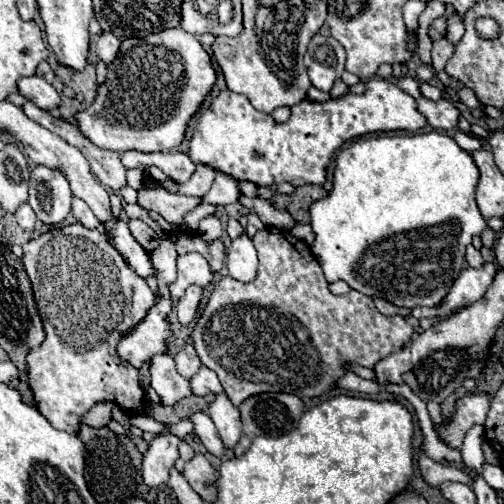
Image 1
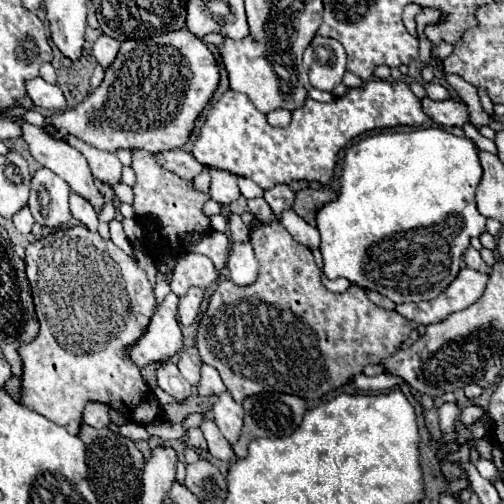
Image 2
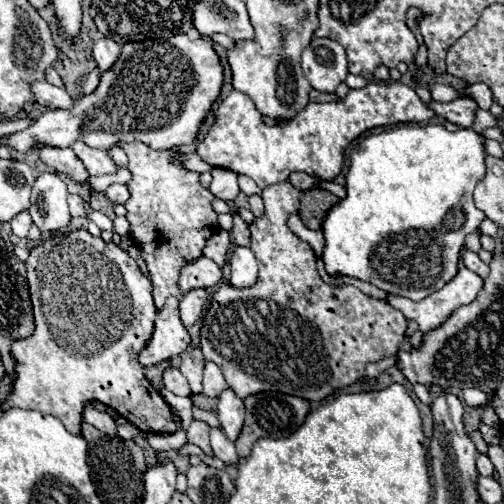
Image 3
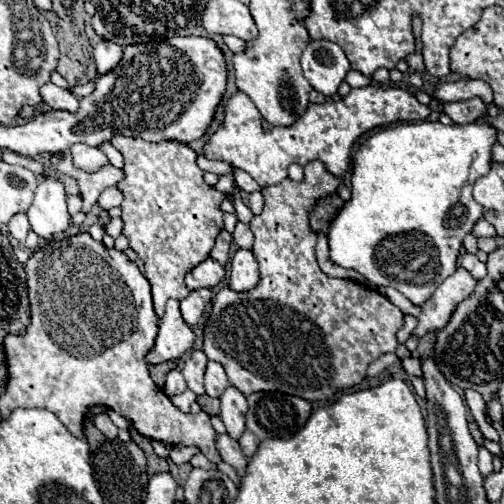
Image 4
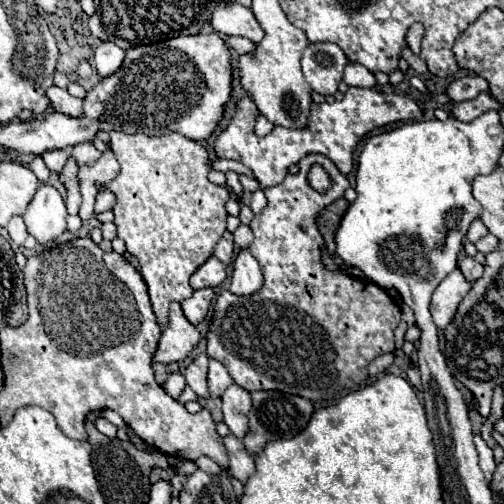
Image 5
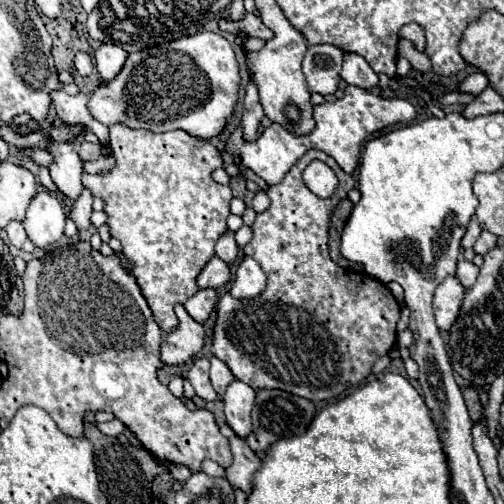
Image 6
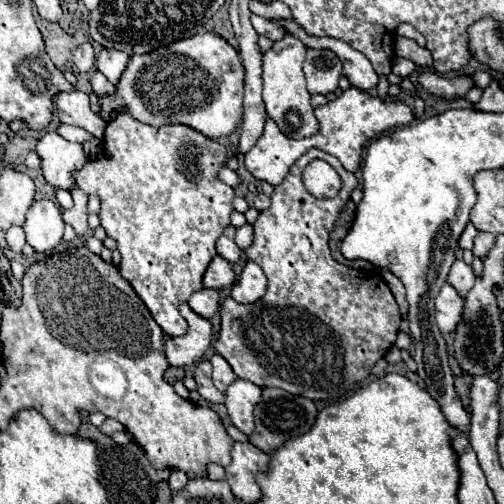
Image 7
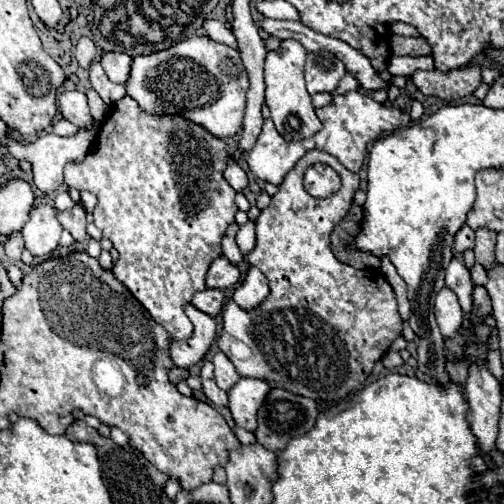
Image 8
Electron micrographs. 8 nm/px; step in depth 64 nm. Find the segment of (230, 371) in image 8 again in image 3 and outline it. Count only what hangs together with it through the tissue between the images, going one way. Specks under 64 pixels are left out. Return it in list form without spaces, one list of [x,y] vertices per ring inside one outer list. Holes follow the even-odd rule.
[[[206,362],[206,366],[204,366],[202,386],[204,386],[204,390],[202,390],[204,396],[220,396],[228,388],[220,368],[216,364],[212,364],[212,362]]]

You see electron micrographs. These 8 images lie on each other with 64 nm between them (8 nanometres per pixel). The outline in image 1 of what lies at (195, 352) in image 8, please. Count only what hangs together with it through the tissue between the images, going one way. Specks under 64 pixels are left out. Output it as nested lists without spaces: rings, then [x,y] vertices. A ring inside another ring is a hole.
[[[160,280],[158,284],[160,284],[162,300],[148,310],[144,320],[140,320],[134,328],[122,334],[116,346],[116,354],[134,368],[140,368],[156,352],[168,352],[170,330],[168,330],[166,314],[170,312],[172,304],[170,304],[166,280]]]

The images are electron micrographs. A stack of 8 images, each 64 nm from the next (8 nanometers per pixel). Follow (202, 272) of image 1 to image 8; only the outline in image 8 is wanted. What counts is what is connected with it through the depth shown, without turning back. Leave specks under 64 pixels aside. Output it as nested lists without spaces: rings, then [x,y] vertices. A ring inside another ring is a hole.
[[[224,256],[216,258],[210,264],[210,270],[206,274],[206,288],[230,288],[240,280],[240,272],[234,264],[230,264]]]

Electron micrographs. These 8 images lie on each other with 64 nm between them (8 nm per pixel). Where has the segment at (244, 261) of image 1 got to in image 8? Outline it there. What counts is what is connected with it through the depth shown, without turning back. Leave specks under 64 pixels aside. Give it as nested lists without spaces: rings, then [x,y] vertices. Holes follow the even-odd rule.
[[[250,266],[244,280],[234,288],[232,300],[240,308],[250,310],[250,308],[256,308],[268,296],[268,292],[270,292],[270,288],[268,288],[266,276],[256,266]]]

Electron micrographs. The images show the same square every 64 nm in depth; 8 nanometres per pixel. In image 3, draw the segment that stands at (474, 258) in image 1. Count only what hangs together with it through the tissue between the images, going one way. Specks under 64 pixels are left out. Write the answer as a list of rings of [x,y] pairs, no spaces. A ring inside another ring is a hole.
[[[464,250],[462,262],[464,262],[464,266],[466,266],[468,270],[476,272],[476,274],[478,274],[478,276],[482,276],[482,278],[486,278],[486,276],[488,276],[488,272],[490,272],[488,264],[484,264],[484,262],[478,258],[478,254],[476,254],[476,252],[472,252],[472,250]]]

